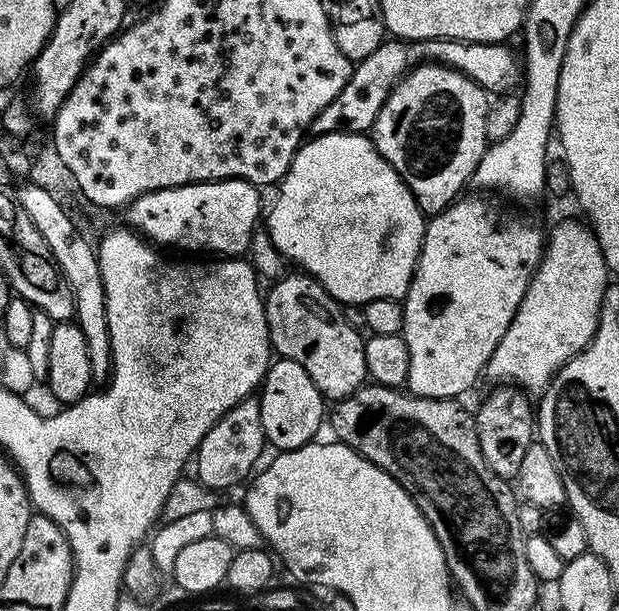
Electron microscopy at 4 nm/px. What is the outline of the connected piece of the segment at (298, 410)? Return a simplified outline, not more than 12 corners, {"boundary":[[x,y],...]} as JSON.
{"boundary":[[275,357],[257,400],[275,451],[319,437],[327,403],[296,360]]}

